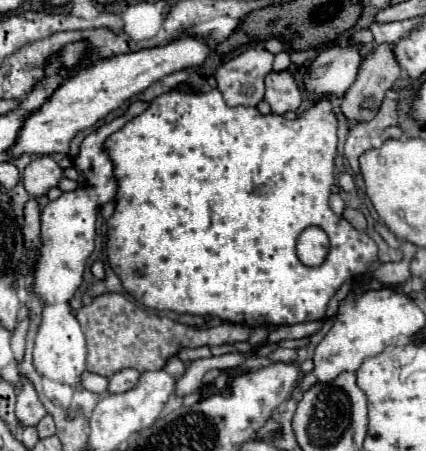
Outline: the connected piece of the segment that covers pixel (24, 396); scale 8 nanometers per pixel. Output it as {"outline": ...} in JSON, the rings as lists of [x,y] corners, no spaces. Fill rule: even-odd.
{"outline":[[[24,382],[22,390],[18,394],[18,402],[16,402],[16,418],[18,418],[18,424],[22,428],[36,426],[44,414],[46,414],[46,410],[40,404],[34,386],[30,382]]]}

